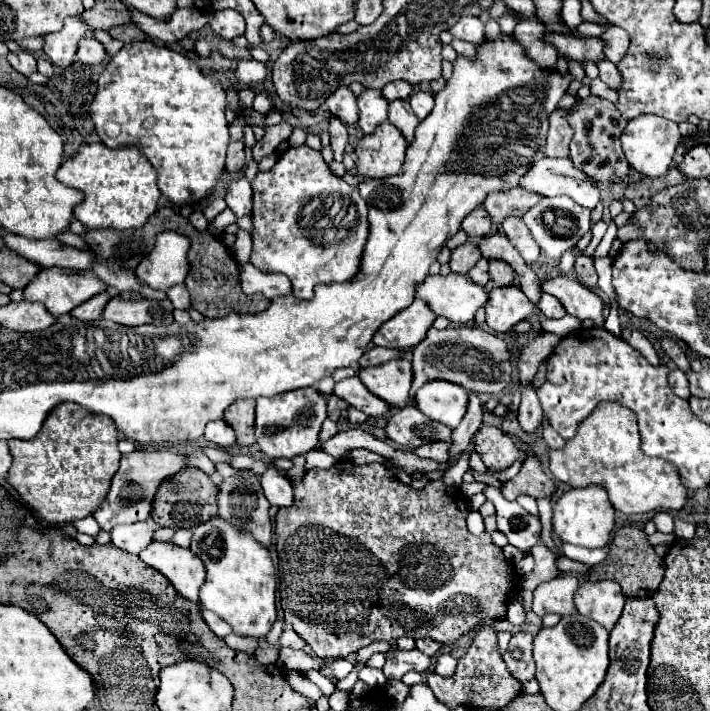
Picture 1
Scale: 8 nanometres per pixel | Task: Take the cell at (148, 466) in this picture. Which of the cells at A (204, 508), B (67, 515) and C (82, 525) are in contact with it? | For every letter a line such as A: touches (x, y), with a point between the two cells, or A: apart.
A: touches (160, 488)
B: touches (110, 485)
C: touches (97, 522)

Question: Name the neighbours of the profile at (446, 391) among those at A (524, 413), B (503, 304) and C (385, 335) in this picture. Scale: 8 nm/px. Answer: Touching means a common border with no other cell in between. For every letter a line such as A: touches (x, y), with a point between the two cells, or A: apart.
A: apart
B: apart
C: apart

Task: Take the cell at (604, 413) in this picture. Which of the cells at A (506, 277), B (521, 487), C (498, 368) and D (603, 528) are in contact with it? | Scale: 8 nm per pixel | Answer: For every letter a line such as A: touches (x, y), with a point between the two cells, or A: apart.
A: apart
B: touches (552, 477)
C: apart
D: touches (603, 487)

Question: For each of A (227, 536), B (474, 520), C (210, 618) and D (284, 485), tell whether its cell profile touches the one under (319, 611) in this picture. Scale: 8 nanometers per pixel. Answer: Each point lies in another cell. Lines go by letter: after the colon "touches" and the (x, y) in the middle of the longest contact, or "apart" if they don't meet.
A: touches (276, 578)
B: touches (468, 529)
C: apart
D: touches (293, 500)

